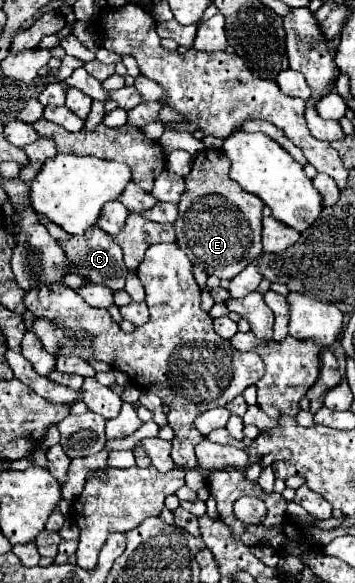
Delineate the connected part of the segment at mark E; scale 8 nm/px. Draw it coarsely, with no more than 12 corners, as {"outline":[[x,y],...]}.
{"outline":[[221,149],[193,157],[175,221],[195,267],[233,279],[261,251],[263,201]]}

